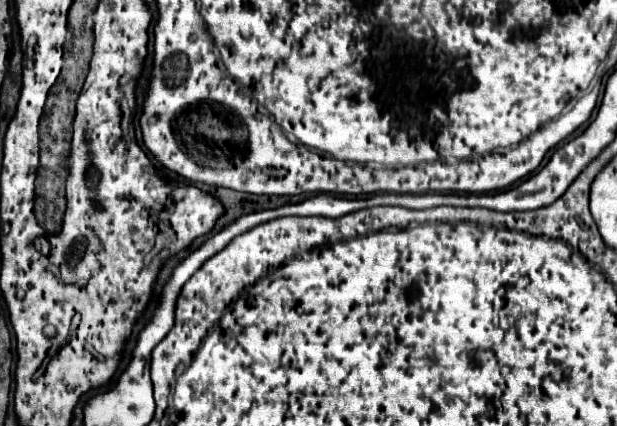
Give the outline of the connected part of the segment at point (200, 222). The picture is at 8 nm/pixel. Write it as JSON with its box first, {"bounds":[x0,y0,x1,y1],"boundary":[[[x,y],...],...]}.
{"bounds":[168,186,226,256],"boundary":[[[192,186],[192,192],[188,192],[182,202],[174,202],[172,206],[174,210],[170,212],[170,222],[176,234],[168,256],[176,256],[196,238],[212,232],[226,212],[224,204],[212,192],[204,192],[196,186]]]}

